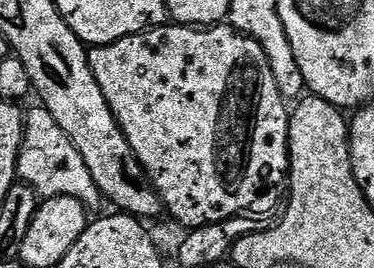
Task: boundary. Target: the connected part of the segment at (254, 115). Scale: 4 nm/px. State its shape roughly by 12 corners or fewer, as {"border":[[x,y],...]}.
{"border":[[229,26],[99,44],[92,74],[183,229],[290,175],[268,54]]}

